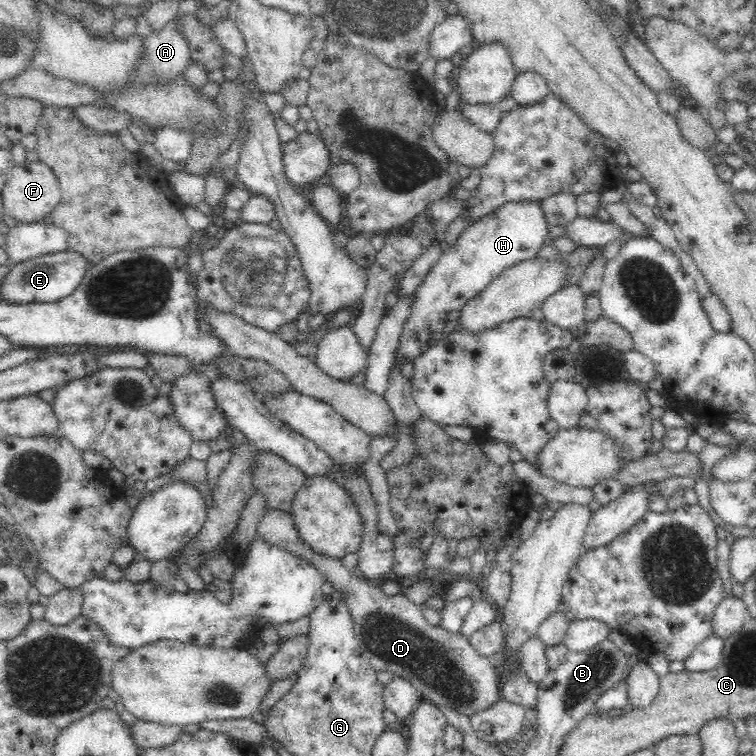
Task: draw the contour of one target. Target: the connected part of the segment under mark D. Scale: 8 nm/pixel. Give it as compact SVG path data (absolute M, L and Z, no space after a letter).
M268 508L258 527L260 538L309 562L323 582L330 582L333 590L343 596L353 620L353 631L362 658L377 671L402 677L416 688L421 699L447 706L456 714L469 717L492 708L496 702L504 699L502 675L492 666L488 657L478 654L469 639L459 633L446 632L439 625L430 625L424 618L423 609L402 592L387 596L364 576L360 577L355 569L344 565L342 559L316 553L300 537L291 514Z

